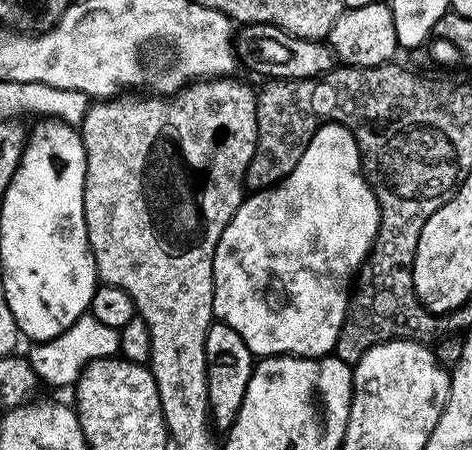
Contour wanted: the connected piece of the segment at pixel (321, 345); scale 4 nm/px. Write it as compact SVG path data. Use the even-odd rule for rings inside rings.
M336 121L322 122L317 131L309 139L307 149L303 153L303 157L299 161L299 165L295 165L295 169L291 169L291 173L286 179L281 180L275 187L268 188L264 191L259 191L250 194L248 198L242 202L240 209L231 217L231 221L227 225L227 229L223 229L223 237L219 237L219 245L213 254L213 313L220 322L226 323L231 329L235 329L235 333L239 333L239 337L243 337L243 341L247 345L247 349L255 357L280 357L282 355L291 355L294 357L325 357L336 348L337 338L339 337L339 329L346 321L347 312L349 309L349 300L351 298L351 284L355 279L355 272L365 262L365 257L369 253L369 248L373 246L373 238L377 235L377 226L381 220L381 215L377 209L377 199L371 194L369 185L365 181L364 174L361 169L361 151L357 147L357 138L352 133L352 130L346 124Z

